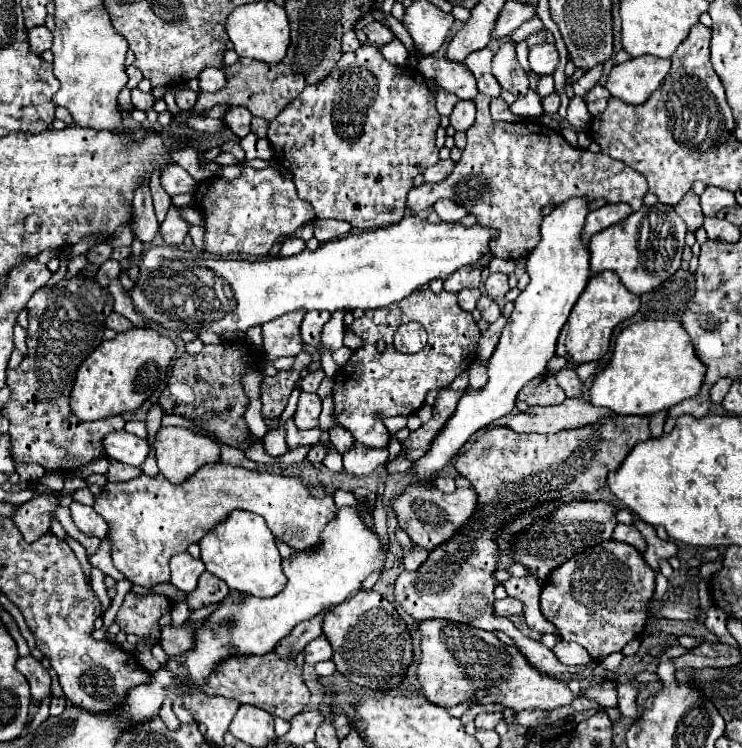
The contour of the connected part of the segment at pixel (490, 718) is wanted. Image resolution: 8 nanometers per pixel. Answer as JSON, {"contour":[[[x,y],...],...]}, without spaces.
{"contour":[[[482,713],[474,719],[476,729],[494,729],[502,721],[502,713]]]}

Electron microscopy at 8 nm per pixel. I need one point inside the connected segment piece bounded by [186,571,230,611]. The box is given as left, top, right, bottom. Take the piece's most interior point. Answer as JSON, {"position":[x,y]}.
{"position":[210,589]}

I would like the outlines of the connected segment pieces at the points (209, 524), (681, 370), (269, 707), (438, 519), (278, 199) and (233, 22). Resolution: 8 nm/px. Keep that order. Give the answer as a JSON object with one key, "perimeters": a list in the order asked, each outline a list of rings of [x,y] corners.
{"perimeters":[[[[208,463],[200,467],[192,477],[188,477],[180,485],[172,485],[164,475],[148,477],[140,475],[136,479],[124,481],[124,483],[112,483],[106,481],[102,487],[102,493],[94,497],[94,509],[100,513],[108,525],[110,525],[110,547],[112,547],[112,561],[114,567],[126,575],[136,585],[150,587],[154,583],[168,581],[168,561],[172,555],[184,553],[192,543],[198,543],[208,529],[212,529],[216,523],[220,523],[228,513],[234,509],[252,511],[264,517],[266,525],[270,527],[272,535],[276,539],[286,541],[292,549],[310,549],[316,545],[320,529],[330,521],[332,513],[336,513],[334,501],[330,497],[316,499],[310,495],[308,485],[298,475],[272,475],[272,473],[256,473],[248,471],[244,467],[234,467],[226,463]]],[[[644,319],[628,325],[616,337],[608,365],[594,375],[590,403],[618,415],[652,415],[670,409],[700,391],[706,367],[696,357],[692,341],[678,321]]],[[[274,651],[260,657],[236,657],[232,661],[224,661],[224,665],[220,665],[220,669],[216,669],[208,679],[208,693],[222,693],[224,697],[238,699],[240,703],[250,703],[286,721],[300,713],[310,699],[310,691],[302,681],[302,671],[294,661],[282,661]]],[[[404,489],[402,495],[394,497],[396,517],[404,517],[404,531],[410,539],[428,551],[440,547],[460,533],[460,529],[474,517],[478,507],[478,495],[474,489],[456,489],[452,495],[444,495],[438,489]]],[[[266,167],[262,171],[248,169],[238,179],[204,179],[194,191],[194,209],[198,209],[206,221],[204,251],[224,253],[248,253],[254,257],[268,255],[278,239],[292,237],[294,231],[316,219],[308,201],[296,195],[296,187],[290,179],[282,177],[276,169]]],[[[272,1],[238,5],[226,21],[226,33],[228,33],[230,41],[234,43],[234,51],[240,57],[250,57],[250,59],[266,61],[266,63],[282,61],[288,41],[290,41],[290,27],[288,27],[286,11],[284,11],[284,7],[280,7]]]]}

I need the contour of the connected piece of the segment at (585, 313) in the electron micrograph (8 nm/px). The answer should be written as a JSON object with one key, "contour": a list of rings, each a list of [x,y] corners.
{"contour":[[[602,271],[594,277],[590,277],[584,293],[576,301],[560,337],[558,337],[556,355],[568,357],[574,363],[588,363],[588,361],[600,359],[610,347],[610,335],[612,335],[614,327],[620,321],[632,317],[638,309],[640,309],[640,297],[636,293],[630,293],[622,285],[622,281],[616,277],[616,273]]]}

